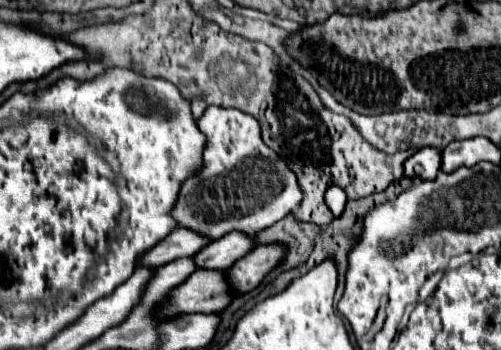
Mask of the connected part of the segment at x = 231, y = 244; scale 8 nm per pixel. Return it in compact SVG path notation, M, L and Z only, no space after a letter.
M227 233L201 249L195 255L195 263L201 269L229 269L239 257L245 257L255 247L255 235Z

